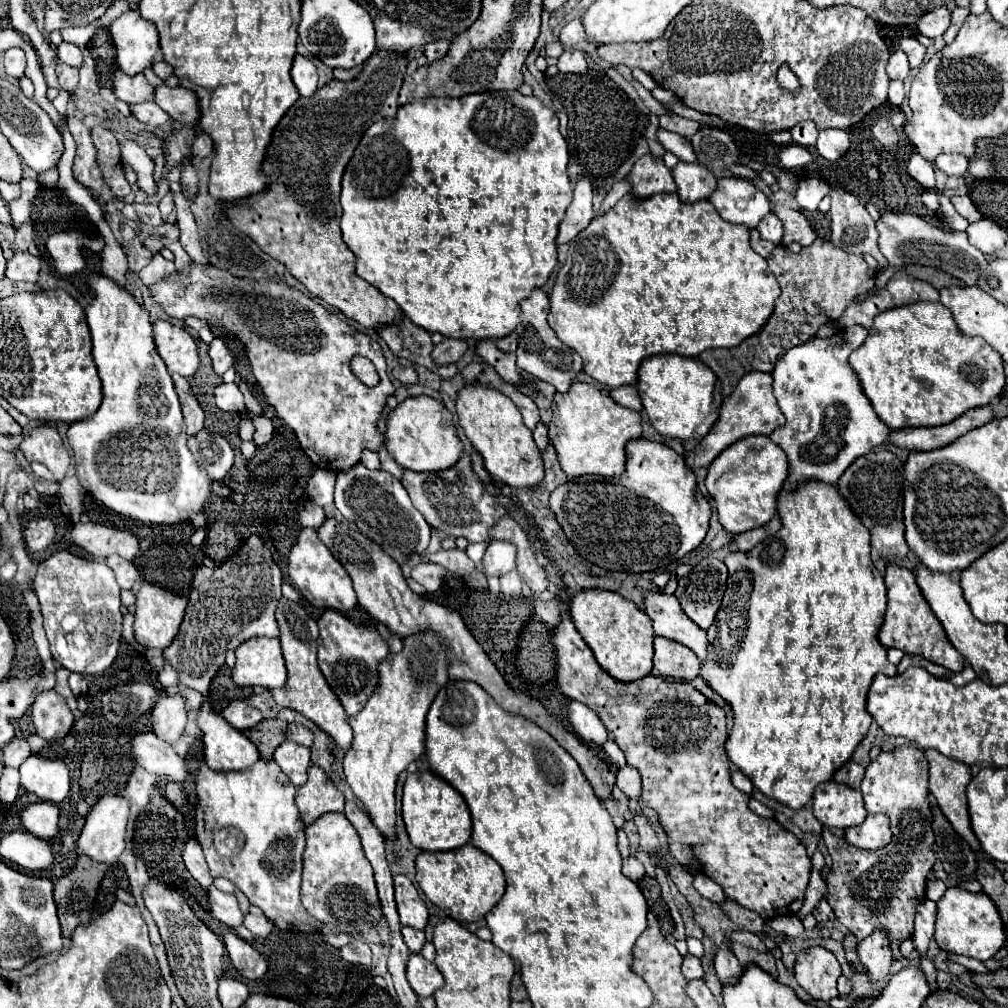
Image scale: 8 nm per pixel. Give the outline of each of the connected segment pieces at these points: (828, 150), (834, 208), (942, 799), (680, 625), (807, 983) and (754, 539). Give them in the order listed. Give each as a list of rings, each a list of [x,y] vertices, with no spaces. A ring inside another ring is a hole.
[[[821,129],[815,149],[823,159],[837,161],[849,149],[849,133],[843,129]]]
[[[831,189],[831,243],[847,253],[855,255],[873,255],[879,263],[879,269],[887,267],[885,257],[877,247],[877,229],[873,217],[859,203],[857,197],[843,189]]]
[[[925,751],[929,761],[929,791],[937,799],[937,805],[953,825],[953,829],[969,843],[979,847],[971,831],[971,819],[967,811],[967,783],[971,783],[971,771],[965,763],[953,761],[939,751]]]
[[[647,593],[645,613],[653,619],[655,635],[667,637],[671,641],[689,647],[701,661],[707,659],[707,647],[709,647],[707,633],[699,625],[691,623],[691,619],[687,619],[675,595]]]
[[[825,947],[803,949],[795,961],[797,983],[819,1001],[831,1001],[839,997],[837,977],[841,975],[841,965],[831,951]]]
[[[779,517],[771,519],[771,521],[769,521],[767,525],[763,525],[763,527],[757,527],[757,529],[751,529],[751,531],[745,531],[745,533],[735,535],[733,543],[735,543],[737,551],[749,551],[749,549],[753,549],[757,543],[761,543],[765,537],[777,533],[777,529],[779,529]]]

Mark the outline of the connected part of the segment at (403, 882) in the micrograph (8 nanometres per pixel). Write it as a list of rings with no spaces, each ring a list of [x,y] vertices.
[[[395,875],[393,881],[395,881],[395,901],[397,901],[401,925],[425,929],[429,911],[425,901],[419,897],[415,885],[405,875]]]

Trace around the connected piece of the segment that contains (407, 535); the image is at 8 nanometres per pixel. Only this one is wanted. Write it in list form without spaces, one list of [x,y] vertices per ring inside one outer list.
[[[357,463],[355,467],[337,473],[335,507],[351,525],[355,525],[367,539],[375,541],[377,545],[393,545],[403,555],[423,555],[429,545],[431,527],[411,505],[411,499],[401,481],[383,469],[371,471],[363,463]]]

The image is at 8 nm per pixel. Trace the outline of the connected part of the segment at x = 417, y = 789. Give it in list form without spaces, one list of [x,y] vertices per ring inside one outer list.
[[[415,771],[405,779],[403,821],[411,843],[425,851],[457,849],[471,837],[471,813],[463,795],[433,771]]]

